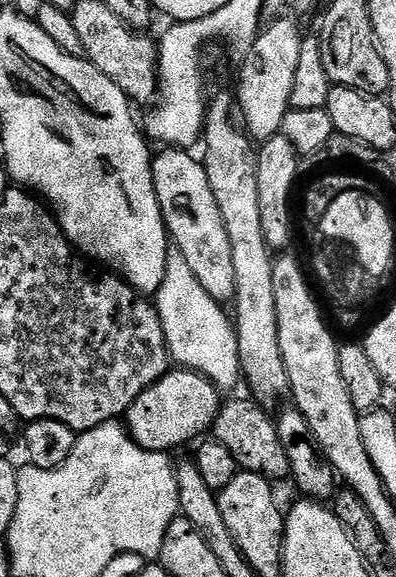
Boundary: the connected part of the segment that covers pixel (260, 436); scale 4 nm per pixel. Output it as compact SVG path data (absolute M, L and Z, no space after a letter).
M254 399L231 400L220 407L213 423L213 439L238 462L240 469L253 474L261 474L266 480L286 481L290 477L289 458L285 446L281 446L281 438L277 438L275 420L266 409L259 407Z

